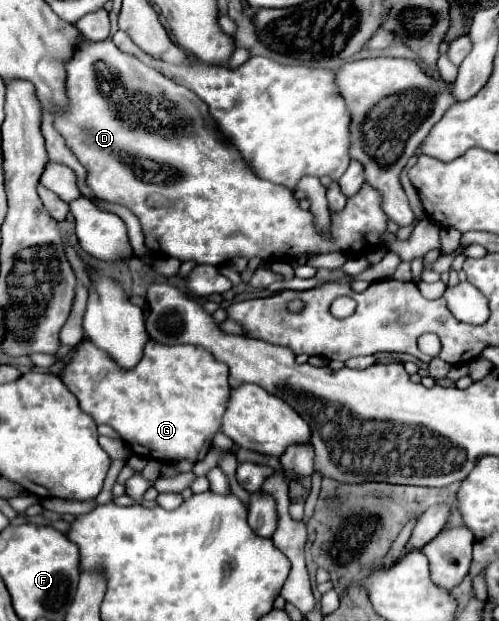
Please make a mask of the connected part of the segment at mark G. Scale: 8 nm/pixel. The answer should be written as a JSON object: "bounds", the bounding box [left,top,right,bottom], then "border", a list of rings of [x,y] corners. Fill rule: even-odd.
{"bounds":[61,340,231,462],"border":[[[153,340],[147,342],[141,362],[131,370],[121,370],[103,350],[93,342],[79,344],[69,366],[61,374],[67,388],[79,398],[79,406],[87,412],[95,424],[109,424],[121,434],[133,454],[157,462],[197,462],[203,444],[213,442],[213,436],[221,430],[221,418],[231,394],[227,384],[227,366],[217,362],[205,348],[199,346],[163,346]]]}

